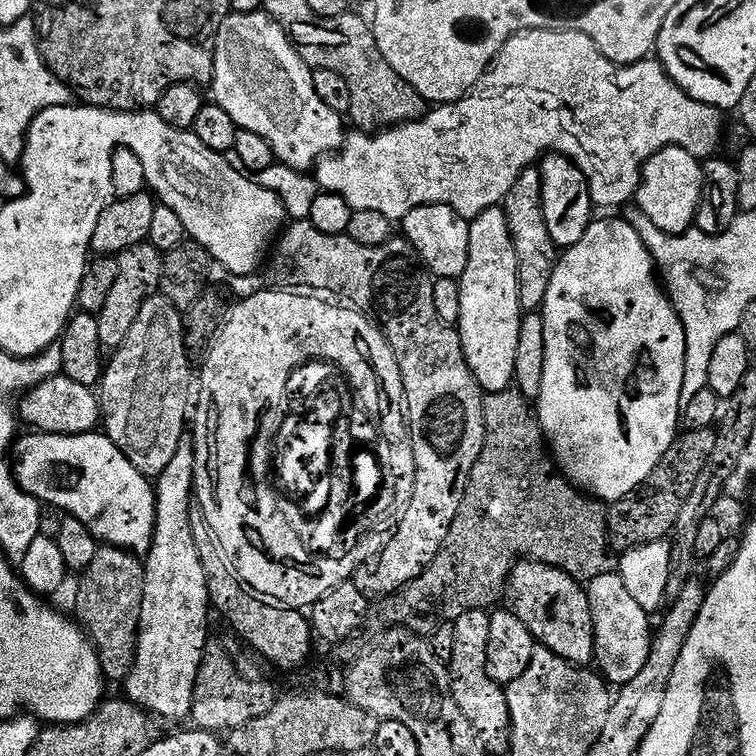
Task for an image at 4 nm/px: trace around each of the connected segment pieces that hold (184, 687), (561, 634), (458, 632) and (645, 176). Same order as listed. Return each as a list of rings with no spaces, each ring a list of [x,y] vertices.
[[[184,435],[178,442],[178,450],[174,458],[170,458],[170,466],[162,470],[160,476],[155,477],[154,487],[156,489],[156,528],[152,532],[152,546],[146,553],[146,559],[143,561],[144,566],[144,597],[142,598],[142,614],[140,615],[140,630],[136,638],[136,661],[132,667],[126,681],[127,699],[137,704],[140,708],[151,713],[161,721],[167,720],[185,720],[187,721],[192,714],[192,699],[194,698],[194,686],[198,678],[200,663],[204,661],[204,649],[210,643],[208,637],[208,612],[210,613],[210,601],[208,598],[208,587],[206,586],[206,570],[202,570],[202,558],[198,554],[198,546],[194,542],[194,530],[190,526],[190,510],[194,507],[194,489],[196,487],[195,476],[195,442],[191,435]]]
[[[525,560],[517,564],[508,577],[506,600],[512,603],[510,611],[532,631],[532,637],[543,647],[577,666],[588,666],[595,661],[594,622],[588,594],[581,581],[549,564]]]
[[[475,608],[462,614],[454,622],[454,654],[450,663],[452,693],[454,702],[466,714],[466,718],[476,729],[484,734],[488,724],[507,729],[508,698],[505,689],[488,673],[488,647],[490,646],[490,615],[485,609]]]
[[[681,148],[662,150],[647,160],[644,168],[640,171],[640,185],[634,197],[635,207],[640,208],[642,214],[646,214],[646,218],[650,218],[650,222],[654,222],[654,226],[658,226],[658,230],[662,230],[668,236],[681,236],[695,225],[696,211],[702,198],[703,173],[701,161],[694,154]]]

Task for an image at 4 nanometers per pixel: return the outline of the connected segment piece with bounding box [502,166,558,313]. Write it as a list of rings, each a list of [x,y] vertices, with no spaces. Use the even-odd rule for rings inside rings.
[[[539,167],[524,168],[522,174],[518,174],[514,186],[510,186],[510,194],[506,194],[502,207],[518,258],[518,302],[525,313],[535,312],[543,309],[546,290],[550,290],[550,278],[554,278],[558,259],[554,238],[550,238],[550,230],[546,230]]]

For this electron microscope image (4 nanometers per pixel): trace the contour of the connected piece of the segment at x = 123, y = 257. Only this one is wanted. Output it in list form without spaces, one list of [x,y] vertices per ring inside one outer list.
[[[147,242],[138,246],[130,246],[130,250],[120,253],[118,259],[120,261],[118,279],[114,281],[114,287],[110,289],[110,294],[106,298],[106,306],[102,306],[102,310],[96,316],[98,334],[106,350],[124,347],[126,334],[130,334],[134,322],[138,322],[138,314],[142,306],[149,298],[157,295],[164,265],[164,253]]]

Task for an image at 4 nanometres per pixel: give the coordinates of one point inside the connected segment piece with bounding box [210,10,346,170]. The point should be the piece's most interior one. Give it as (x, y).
(259, 79)

